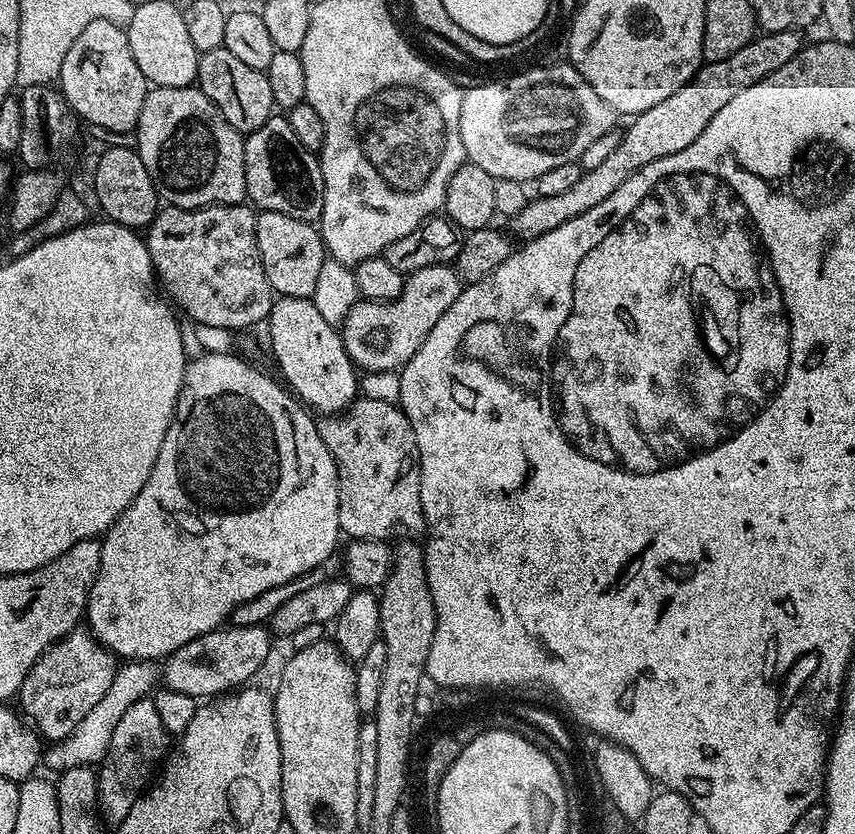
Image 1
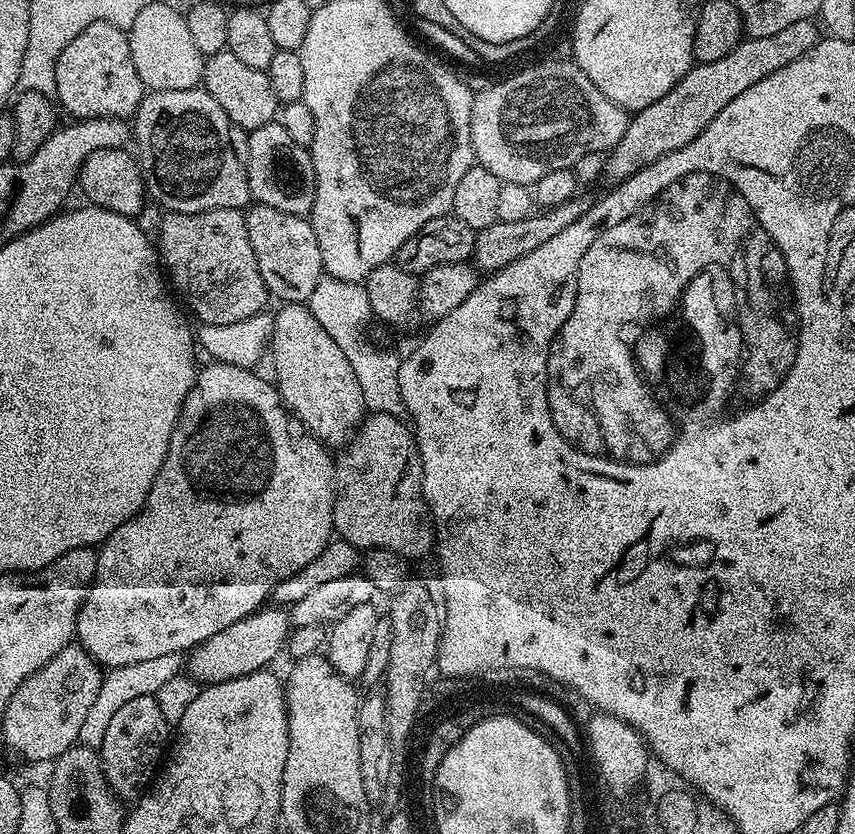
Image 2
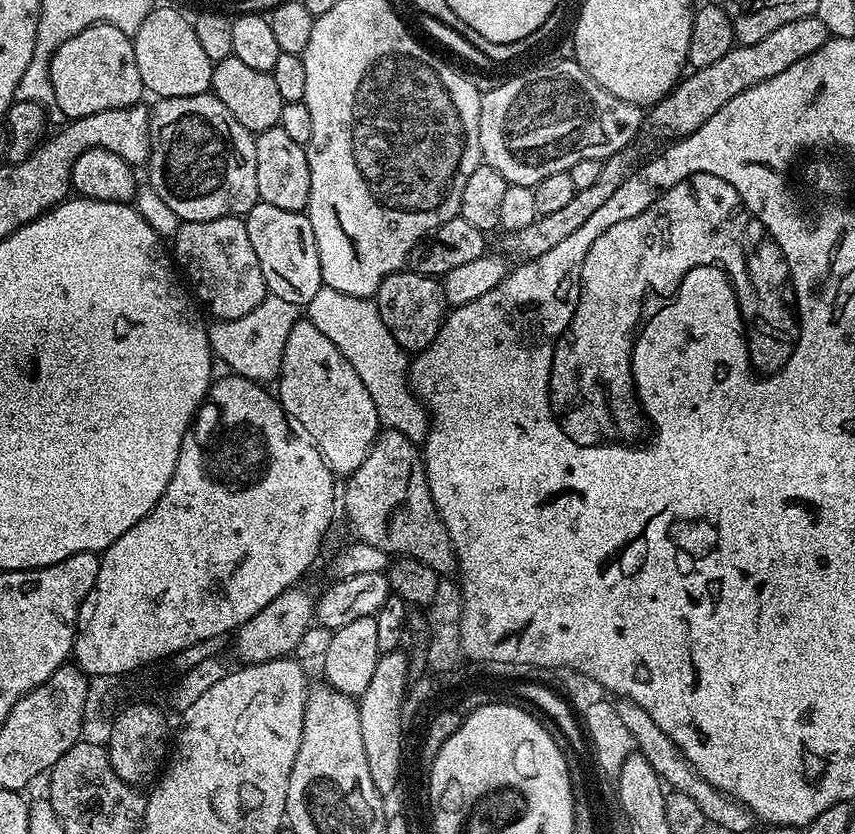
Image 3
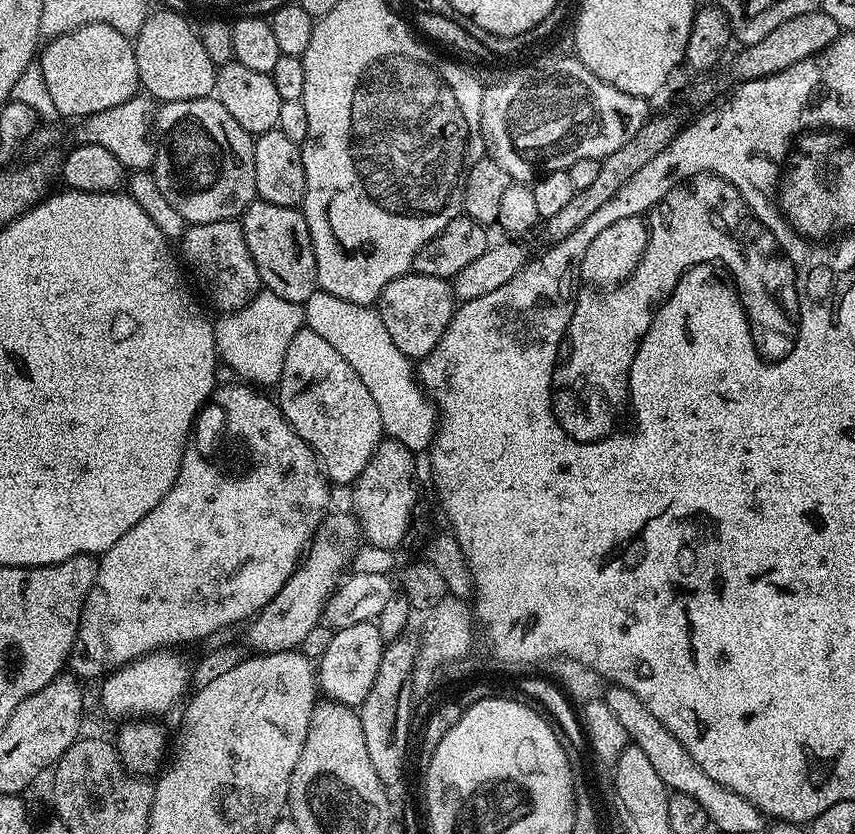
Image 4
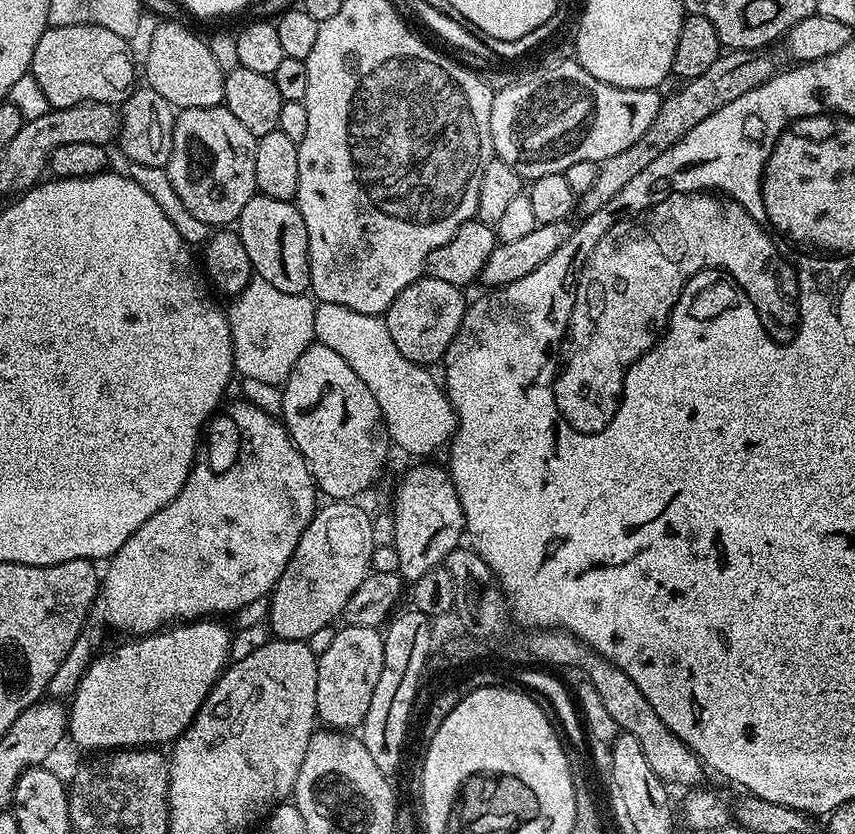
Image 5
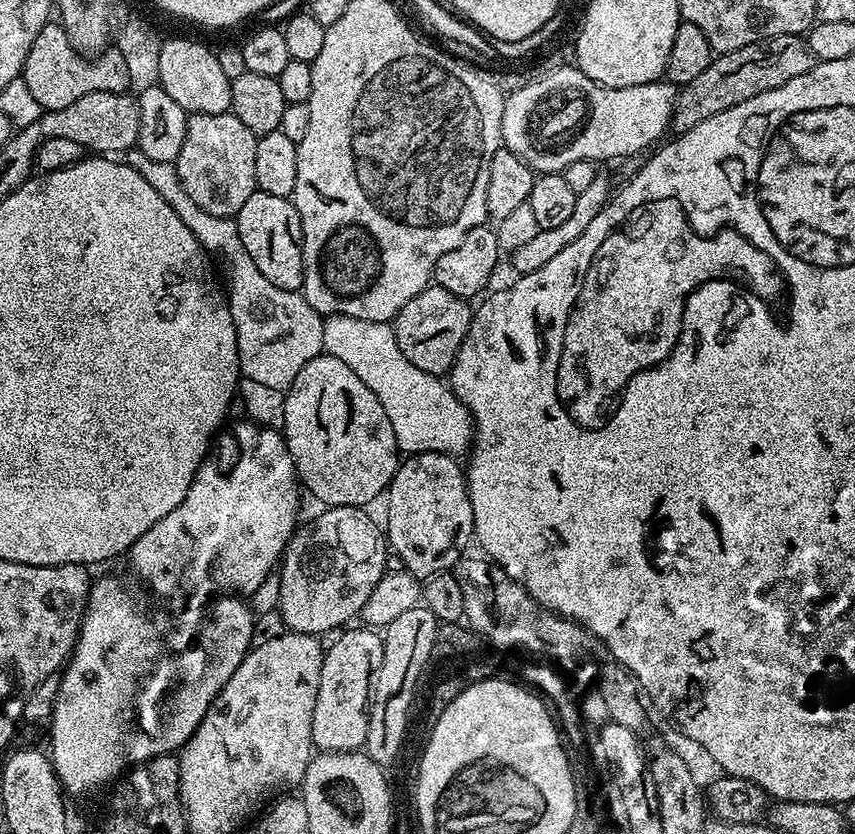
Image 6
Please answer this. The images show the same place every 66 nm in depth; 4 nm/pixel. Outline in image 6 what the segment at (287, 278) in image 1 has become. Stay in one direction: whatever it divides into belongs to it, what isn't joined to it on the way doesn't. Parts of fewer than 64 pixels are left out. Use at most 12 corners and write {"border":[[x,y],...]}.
{"border":[[254,191],[234,218],[254,266],[282,290],[304,287],[296,205]]}

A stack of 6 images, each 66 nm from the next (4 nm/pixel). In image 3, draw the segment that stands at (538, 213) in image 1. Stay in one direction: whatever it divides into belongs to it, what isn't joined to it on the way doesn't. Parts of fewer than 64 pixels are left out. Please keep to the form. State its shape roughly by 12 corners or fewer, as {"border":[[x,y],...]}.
{"border":[[817,16],[737,43],[646,112],[672,142],[829,38]]}

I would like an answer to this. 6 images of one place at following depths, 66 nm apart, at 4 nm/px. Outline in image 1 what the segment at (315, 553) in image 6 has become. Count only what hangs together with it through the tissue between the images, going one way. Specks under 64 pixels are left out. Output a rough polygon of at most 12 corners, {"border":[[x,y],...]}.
{"border":[[218,627],[162,664],[163,687],[195,698],[239,689],[273,637]]}

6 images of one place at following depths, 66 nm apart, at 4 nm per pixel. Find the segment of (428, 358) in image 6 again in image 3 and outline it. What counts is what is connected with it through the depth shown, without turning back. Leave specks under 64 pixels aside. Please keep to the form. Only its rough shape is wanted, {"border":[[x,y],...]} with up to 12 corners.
{"border":[[392,272],[374,299],[405,353],[434,342],[444,289],[431,276]]}

